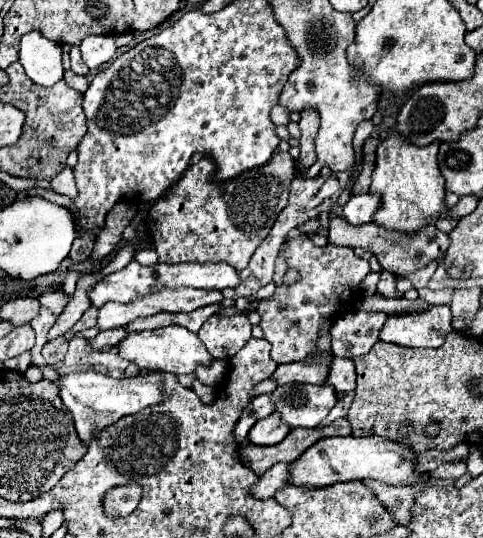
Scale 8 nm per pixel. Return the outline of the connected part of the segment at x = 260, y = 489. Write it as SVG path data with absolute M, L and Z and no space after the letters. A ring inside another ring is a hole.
M279 462L273 468L269 468L269 472L265 472L259 478L259 482L251 488L251 494L259 500L273 498L277 490L281 490L283 486L289 484L289 468L291 468L291 464L285 464L285 462Z

